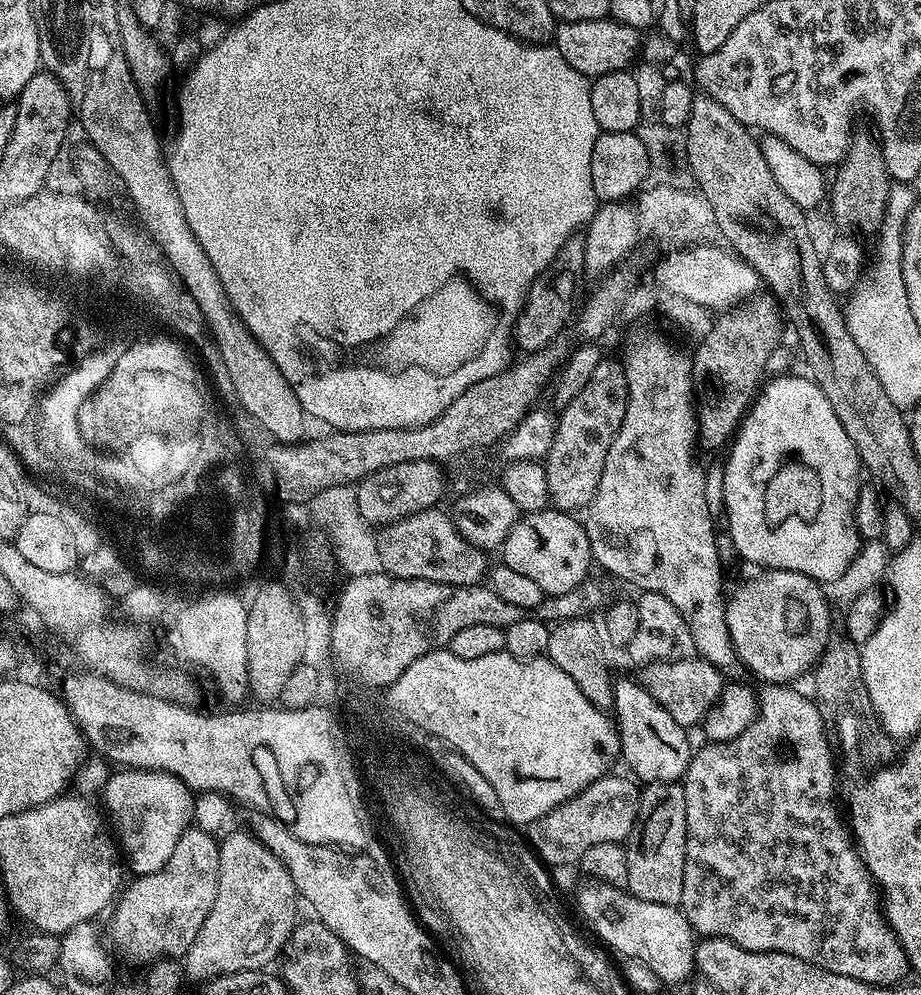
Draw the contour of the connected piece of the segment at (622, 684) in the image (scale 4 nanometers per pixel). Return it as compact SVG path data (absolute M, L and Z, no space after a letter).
M616 680L612 685L612 708L616 731L620 734L620 756L632 767L637 781L649 784L671 784L683 777L694 755L689 733L652 697L647 687L636 680Z

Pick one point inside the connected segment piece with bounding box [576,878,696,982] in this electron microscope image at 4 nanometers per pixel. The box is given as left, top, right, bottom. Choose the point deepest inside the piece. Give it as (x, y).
(659, 935)

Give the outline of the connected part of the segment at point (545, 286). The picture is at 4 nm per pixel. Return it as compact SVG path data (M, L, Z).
M577 234L564 243L562 250L558 250L550 266L546 266L546 270L542 270L542 274L534 278L514 329L514 344L517 349L521 348L521 353L537 352L539 348L549 347L555 341L552 339L567 326L568 319L572 316L572 307L576 304L576 291L579 290L580 283L585 283L586 280L585 262L584 238Z

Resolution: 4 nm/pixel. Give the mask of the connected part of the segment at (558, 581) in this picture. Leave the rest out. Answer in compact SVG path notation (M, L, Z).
M545 510L521 515L503 542L502 563L510 566L510 570L518 570L522 575L538 582L538 586L542 586L544 593L549 596L574 590L574 586L589 579L588 567L593 567L594 561L583 523L572 516L575 515L564 510Z

